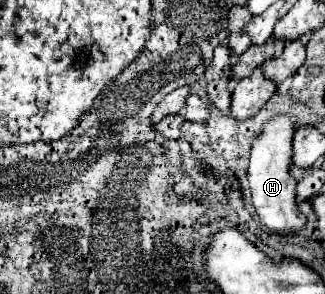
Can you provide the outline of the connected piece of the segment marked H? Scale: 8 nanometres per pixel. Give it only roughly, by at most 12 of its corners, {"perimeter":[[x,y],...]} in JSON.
{"perimeter":[[275,116],[251,144],[249,186],[277,234],[305,224],[289,174],[295,116]]}

